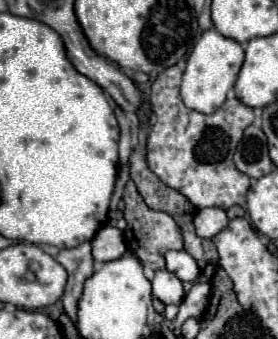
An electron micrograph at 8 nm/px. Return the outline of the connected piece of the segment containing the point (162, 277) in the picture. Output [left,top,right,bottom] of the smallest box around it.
[152,269,184,305]

